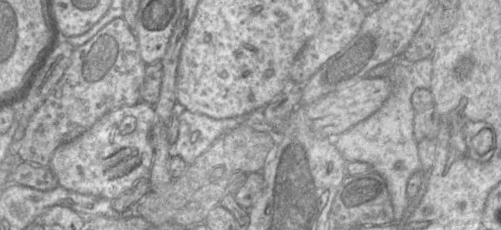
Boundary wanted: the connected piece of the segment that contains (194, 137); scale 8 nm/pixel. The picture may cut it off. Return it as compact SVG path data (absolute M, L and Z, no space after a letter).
M179 108L179 129L175 144L170 145L170 155L180 156L187 164L205 152L221 135L237 128L246 116L214 119Z

